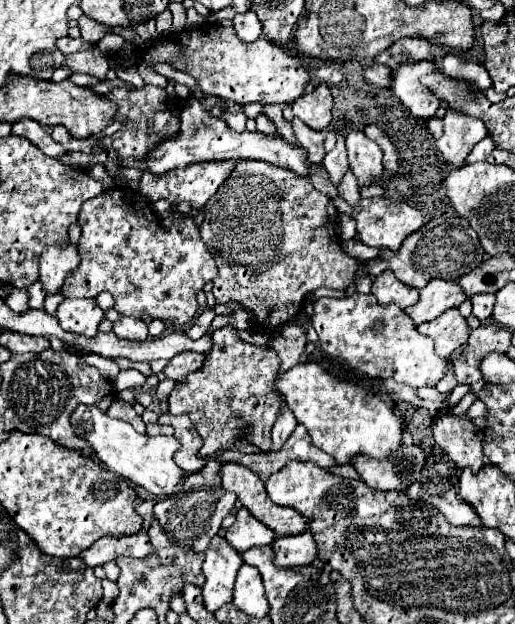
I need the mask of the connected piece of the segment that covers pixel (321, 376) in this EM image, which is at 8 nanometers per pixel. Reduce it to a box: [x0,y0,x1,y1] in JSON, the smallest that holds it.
[277,363,403,465]

